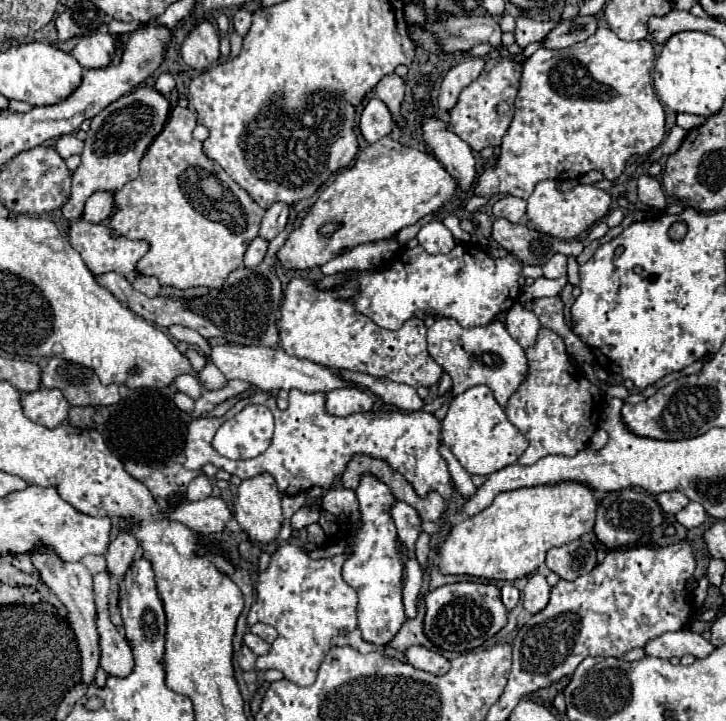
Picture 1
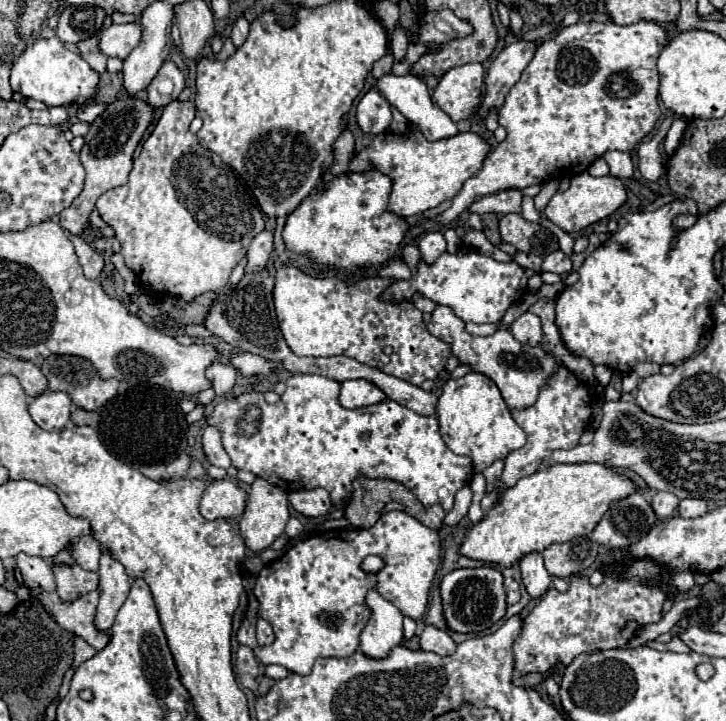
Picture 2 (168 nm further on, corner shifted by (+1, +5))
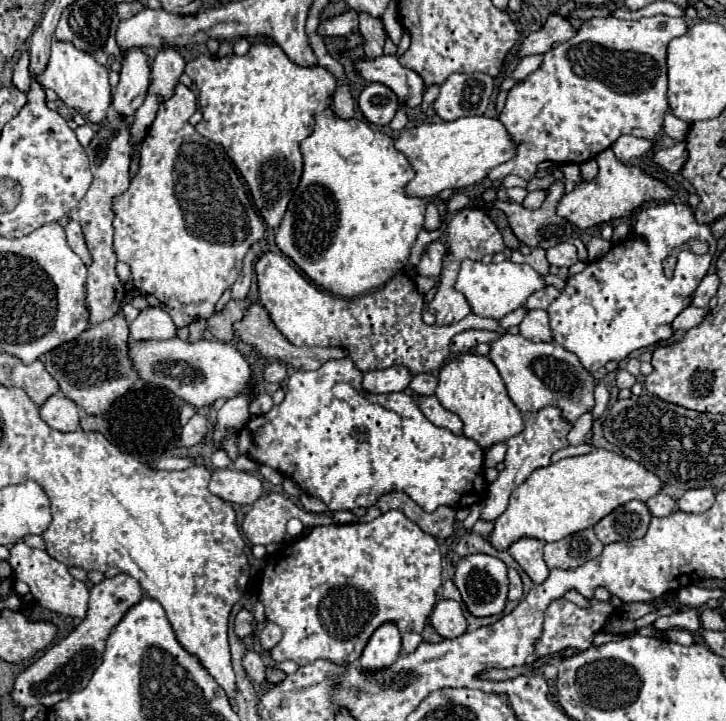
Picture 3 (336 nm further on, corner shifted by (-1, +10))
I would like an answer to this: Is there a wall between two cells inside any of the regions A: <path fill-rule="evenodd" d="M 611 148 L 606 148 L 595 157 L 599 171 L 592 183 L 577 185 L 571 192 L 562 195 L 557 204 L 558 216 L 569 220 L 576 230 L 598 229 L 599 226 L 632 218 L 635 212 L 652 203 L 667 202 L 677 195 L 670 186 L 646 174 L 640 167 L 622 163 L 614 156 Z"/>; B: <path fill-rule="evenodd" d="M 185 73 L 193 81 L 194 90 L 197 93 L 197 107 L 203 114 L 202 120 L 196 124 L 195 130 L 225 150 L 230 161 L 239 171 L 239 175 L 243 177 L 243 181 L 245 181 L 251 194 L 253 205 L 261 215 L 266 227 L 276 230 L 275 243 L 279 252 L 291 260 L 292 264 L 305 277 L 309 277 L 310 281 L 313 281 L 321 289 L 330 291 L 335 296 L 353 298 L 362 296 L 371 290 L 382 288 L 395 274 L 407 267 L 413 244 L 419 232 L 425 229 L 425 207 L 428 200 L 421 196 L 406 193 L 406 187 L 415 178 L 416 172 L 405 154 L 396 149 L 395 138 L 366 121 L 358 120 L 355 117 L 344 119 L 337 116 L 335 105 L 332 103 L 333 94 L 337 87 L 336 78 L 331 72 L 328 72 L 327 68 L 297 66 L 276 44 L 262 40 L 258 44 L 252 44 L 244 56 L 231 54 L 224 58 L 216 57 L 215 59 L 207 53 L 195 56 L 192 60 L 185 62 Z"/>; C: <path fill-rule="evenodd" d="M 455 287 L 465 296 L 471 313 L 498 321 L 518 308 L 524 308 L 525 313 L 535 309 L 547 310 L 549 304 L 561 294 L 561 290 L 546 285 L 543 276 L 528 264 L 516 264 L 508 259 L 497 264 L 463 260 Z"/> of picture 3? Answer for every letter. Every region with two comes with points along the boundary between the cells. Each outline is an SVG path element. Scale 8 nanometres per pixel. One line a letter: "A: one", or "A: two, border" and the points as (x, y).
A: one
B: two, border (331, 102), (315, 114), (311, 130), (299, 142), (301, 175), (276, 229)
C: two, border (547, 285), (535, 291), (525, 301), (523, 307)

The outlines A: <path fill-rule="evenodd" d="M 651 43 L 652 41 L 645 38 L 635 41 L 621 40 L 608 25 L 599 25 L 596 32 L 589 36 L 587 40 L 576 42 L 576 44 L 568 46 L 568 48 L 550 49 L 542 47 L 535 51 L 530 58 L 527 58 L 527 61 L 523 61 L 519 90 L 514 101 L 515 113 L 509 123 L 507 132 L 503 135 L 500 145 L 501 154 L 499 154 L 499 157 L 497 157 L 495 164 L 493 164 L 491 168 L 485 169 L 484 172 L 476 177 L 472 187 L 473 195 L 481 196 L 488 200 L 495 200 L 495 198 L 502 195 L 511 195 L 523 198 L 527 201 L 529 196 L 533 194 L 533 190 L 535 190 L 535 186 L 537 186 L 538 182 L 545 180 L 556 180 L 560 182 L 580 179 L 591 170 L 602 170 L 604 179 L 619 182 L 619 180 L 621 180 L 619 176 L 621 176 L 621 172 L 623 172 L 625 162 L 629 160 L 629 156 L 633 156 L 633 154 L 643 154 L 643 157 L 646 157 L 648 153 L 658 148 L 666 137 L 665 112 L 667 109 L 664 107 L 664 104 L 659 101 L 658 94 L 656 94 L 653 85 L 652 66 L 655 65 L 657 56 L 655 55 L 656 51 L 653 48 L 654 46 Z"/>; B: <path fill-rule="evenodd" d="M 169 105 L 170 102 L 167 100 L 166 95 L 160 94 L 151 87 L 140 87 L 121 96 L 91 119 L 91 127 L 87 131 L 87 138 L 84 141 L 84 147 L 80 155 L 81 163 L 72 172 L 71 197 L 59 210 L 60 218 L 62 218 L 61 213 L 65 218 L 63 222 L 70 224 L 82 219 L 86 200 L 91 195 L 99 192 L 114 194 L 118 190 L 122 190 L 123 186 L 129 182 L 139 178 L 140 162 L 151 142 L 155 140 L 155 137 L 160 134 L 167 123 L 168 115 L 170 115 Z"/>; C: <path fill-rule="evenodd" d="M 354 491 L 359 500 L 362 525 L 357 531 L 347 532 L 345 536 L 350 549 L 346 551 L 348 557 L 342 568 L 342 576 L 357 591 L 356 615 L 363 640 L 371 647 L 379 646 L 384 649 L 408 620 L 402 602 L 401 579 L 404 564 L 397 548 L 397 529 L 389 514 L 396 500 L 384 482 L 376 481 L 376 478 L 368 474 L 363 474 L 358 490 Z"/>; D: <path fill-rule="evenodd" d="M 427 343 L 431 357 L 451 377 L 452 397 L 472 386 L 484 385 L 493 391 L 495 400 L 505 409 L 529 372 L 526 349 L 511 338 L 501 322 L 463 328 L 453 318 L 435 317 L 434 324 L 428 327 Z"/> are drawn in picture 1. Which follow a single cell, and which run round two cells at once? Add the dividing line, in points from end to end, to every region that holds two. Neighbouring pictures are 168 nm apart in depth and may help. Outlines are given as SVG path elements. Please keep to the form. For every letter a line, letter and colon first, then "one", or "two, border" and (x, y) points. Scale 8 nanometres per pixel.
A: one
B: one
C: one
D: one

